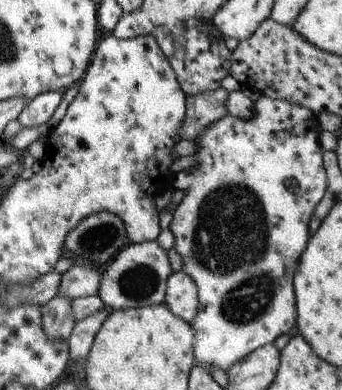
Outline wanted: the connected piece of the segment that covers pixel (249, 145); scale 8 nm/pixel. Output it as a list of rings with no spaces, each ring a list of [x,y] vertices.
[[[261,96],[254,102],[252,116],[242,120],[232,115],[225,114],[219,121],[213,122],[202,134],[193,140],[196,141],[194,158],[198,163],[190,172],[179,172],[170,181],[170,187],[184,191],[184,196],[176,209],[172,212],[172,220],[168,226],[174,237],[172,247],[183,259],[182,269],[195,284],[198,295],[198,310],[192,322],[189,324],[194,333],[192,354],[194,363],[205,369],[218,367],[221,371],[244,355],[258,347],[272,344],[273,340],[280,335],[289,333],[289,329],[295,325],[295,299],[291,289],[291,277],[295,273],[297,261],[301,251],[305,249],[309,236],[307,235],[307,223],[312,217],[313,209],[319,203],[326,190],[326,175],[322,164],[322,148],[318,144],[318,126],[316,115],[311,110],[283,100],[272,100]]]

